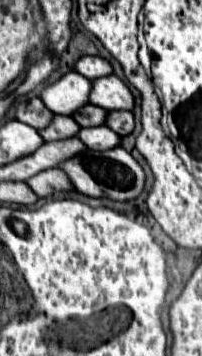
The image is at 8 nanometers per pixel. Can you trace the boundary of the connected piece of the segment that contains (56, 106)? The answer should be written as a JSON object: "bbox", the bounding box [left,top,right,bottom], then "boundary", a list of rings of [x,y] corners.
{"bbox":[39,71,91,115],"boundary":[[[75,71],[65,73],[57,81],[45,85],[39,93],[45,107],[59,115],[71,115],[71,111],[77,111],[79,107],[89,103],[89,91],[91,81]]]}

